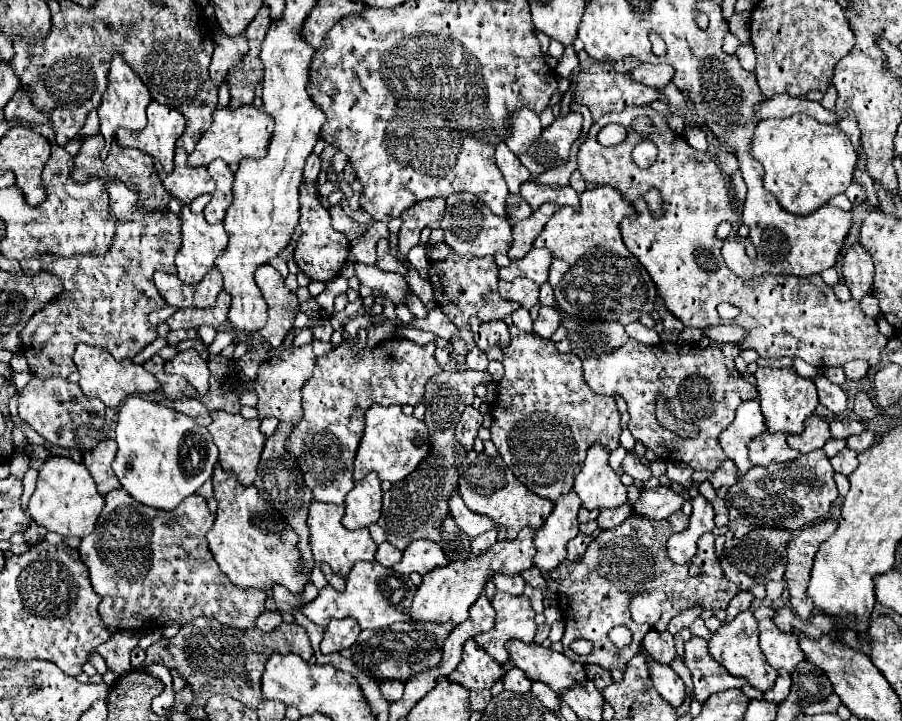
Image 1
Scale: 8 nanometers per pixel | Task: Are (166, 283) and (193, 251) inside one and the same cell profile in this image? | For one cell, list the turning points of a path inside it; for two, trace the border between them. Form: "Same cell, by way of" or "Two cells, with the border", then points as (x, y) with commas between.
Two cells, with the border (176, 275), (183, 284), (195, 285), (199, 284), (215, 267)

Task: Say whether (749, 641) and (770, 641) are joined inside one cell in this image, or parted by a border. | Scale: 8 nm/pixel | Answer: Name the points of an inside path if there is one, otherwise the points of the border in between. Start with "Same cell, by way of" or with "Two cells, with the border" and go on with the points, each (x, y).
Two cells, with the border (758, 622), (761, 650), (763, 650), (767, 662), (778, 671)

